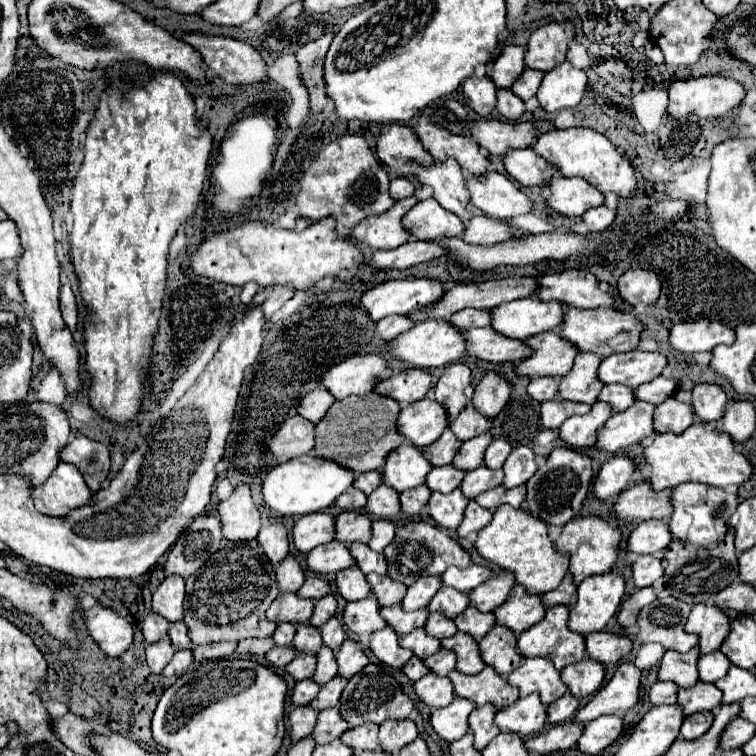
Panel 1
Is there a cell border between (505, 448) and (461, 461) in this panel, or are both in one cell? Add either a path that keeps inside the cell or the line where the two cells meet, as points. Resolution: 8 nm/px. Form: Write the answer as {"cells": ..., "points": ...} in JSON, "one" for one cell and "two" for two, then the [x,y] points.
{"cells":"two","points":[[484,465],[484,456],[486,448],[489,445],[491,445],[496,436]]}

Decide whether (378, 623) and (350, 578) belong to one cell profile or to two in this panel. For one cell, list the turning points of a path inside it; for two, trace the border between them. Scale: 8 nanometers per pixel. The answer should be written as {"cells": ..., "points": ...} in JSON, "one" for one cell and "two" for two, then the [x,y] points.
{"cells":"two","points":[[349,602],[363,600],[365,599],[365,597],[368,597],[370,594],[372,594]]}

